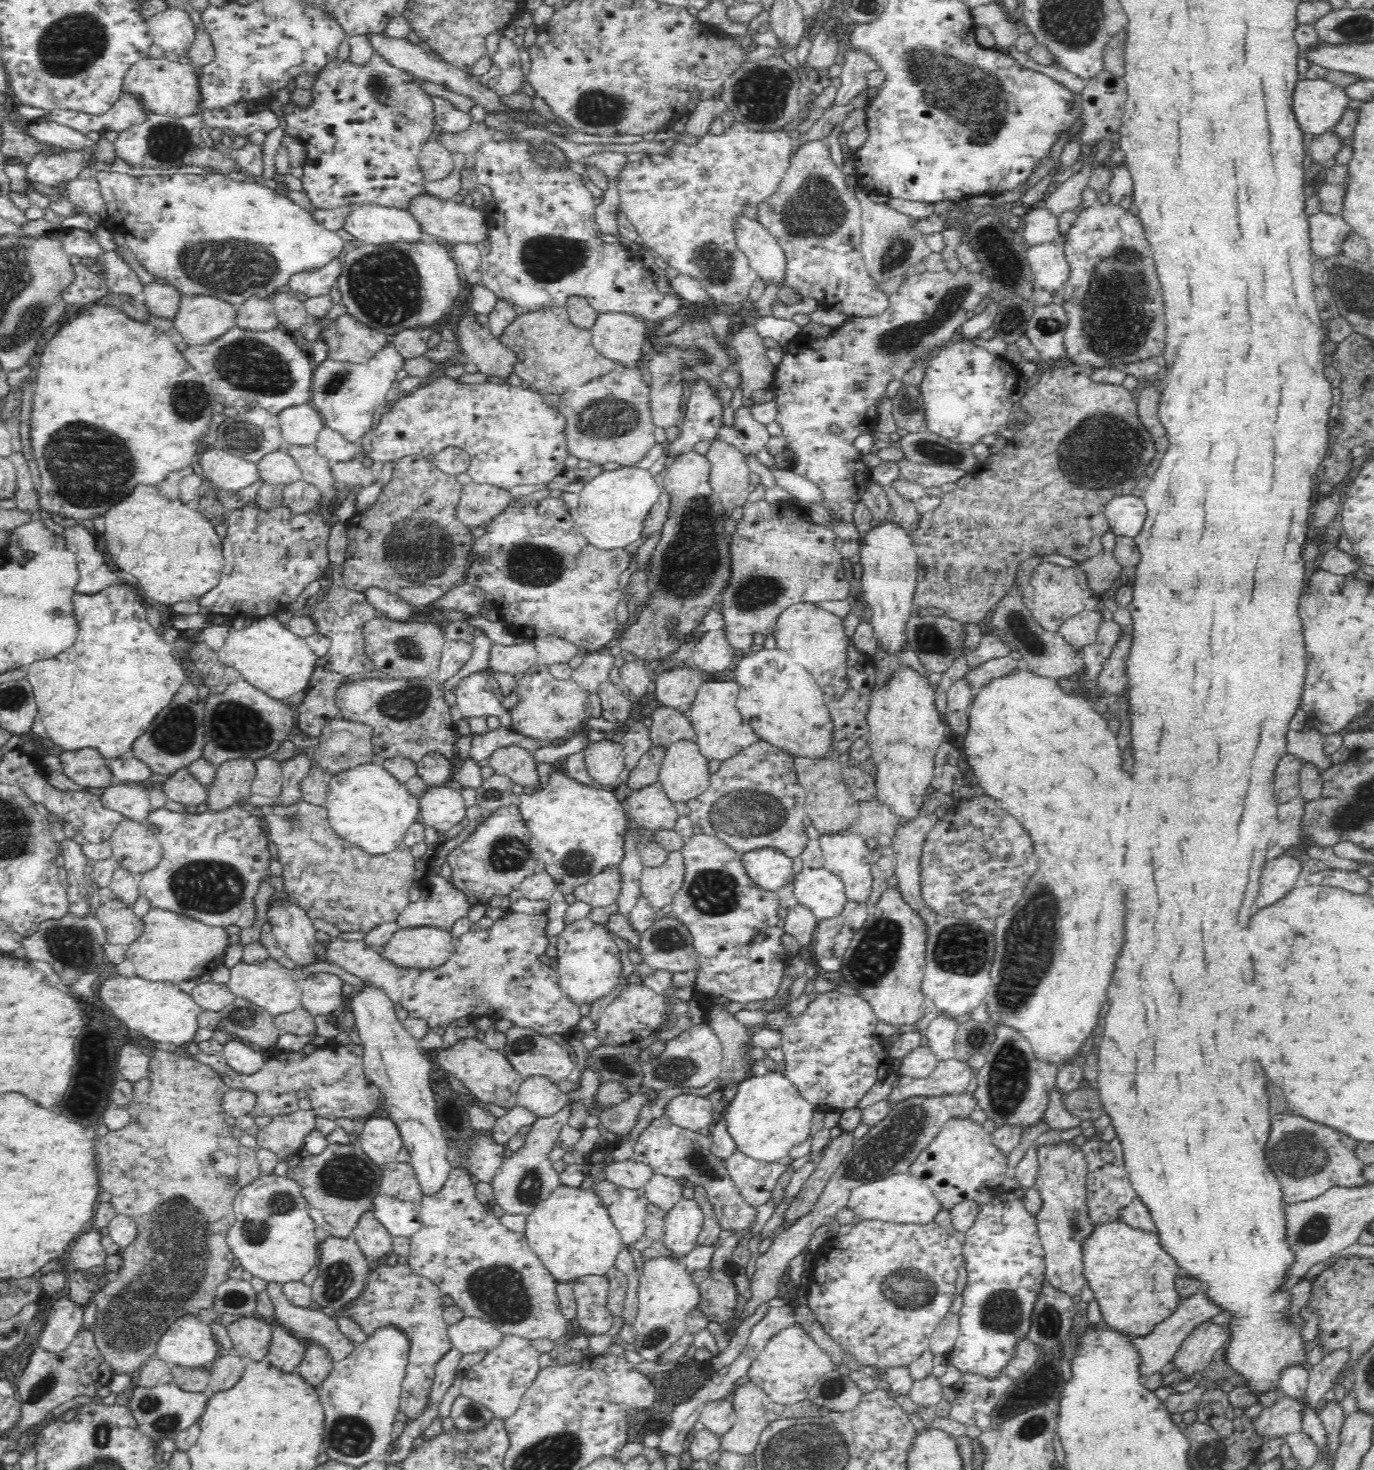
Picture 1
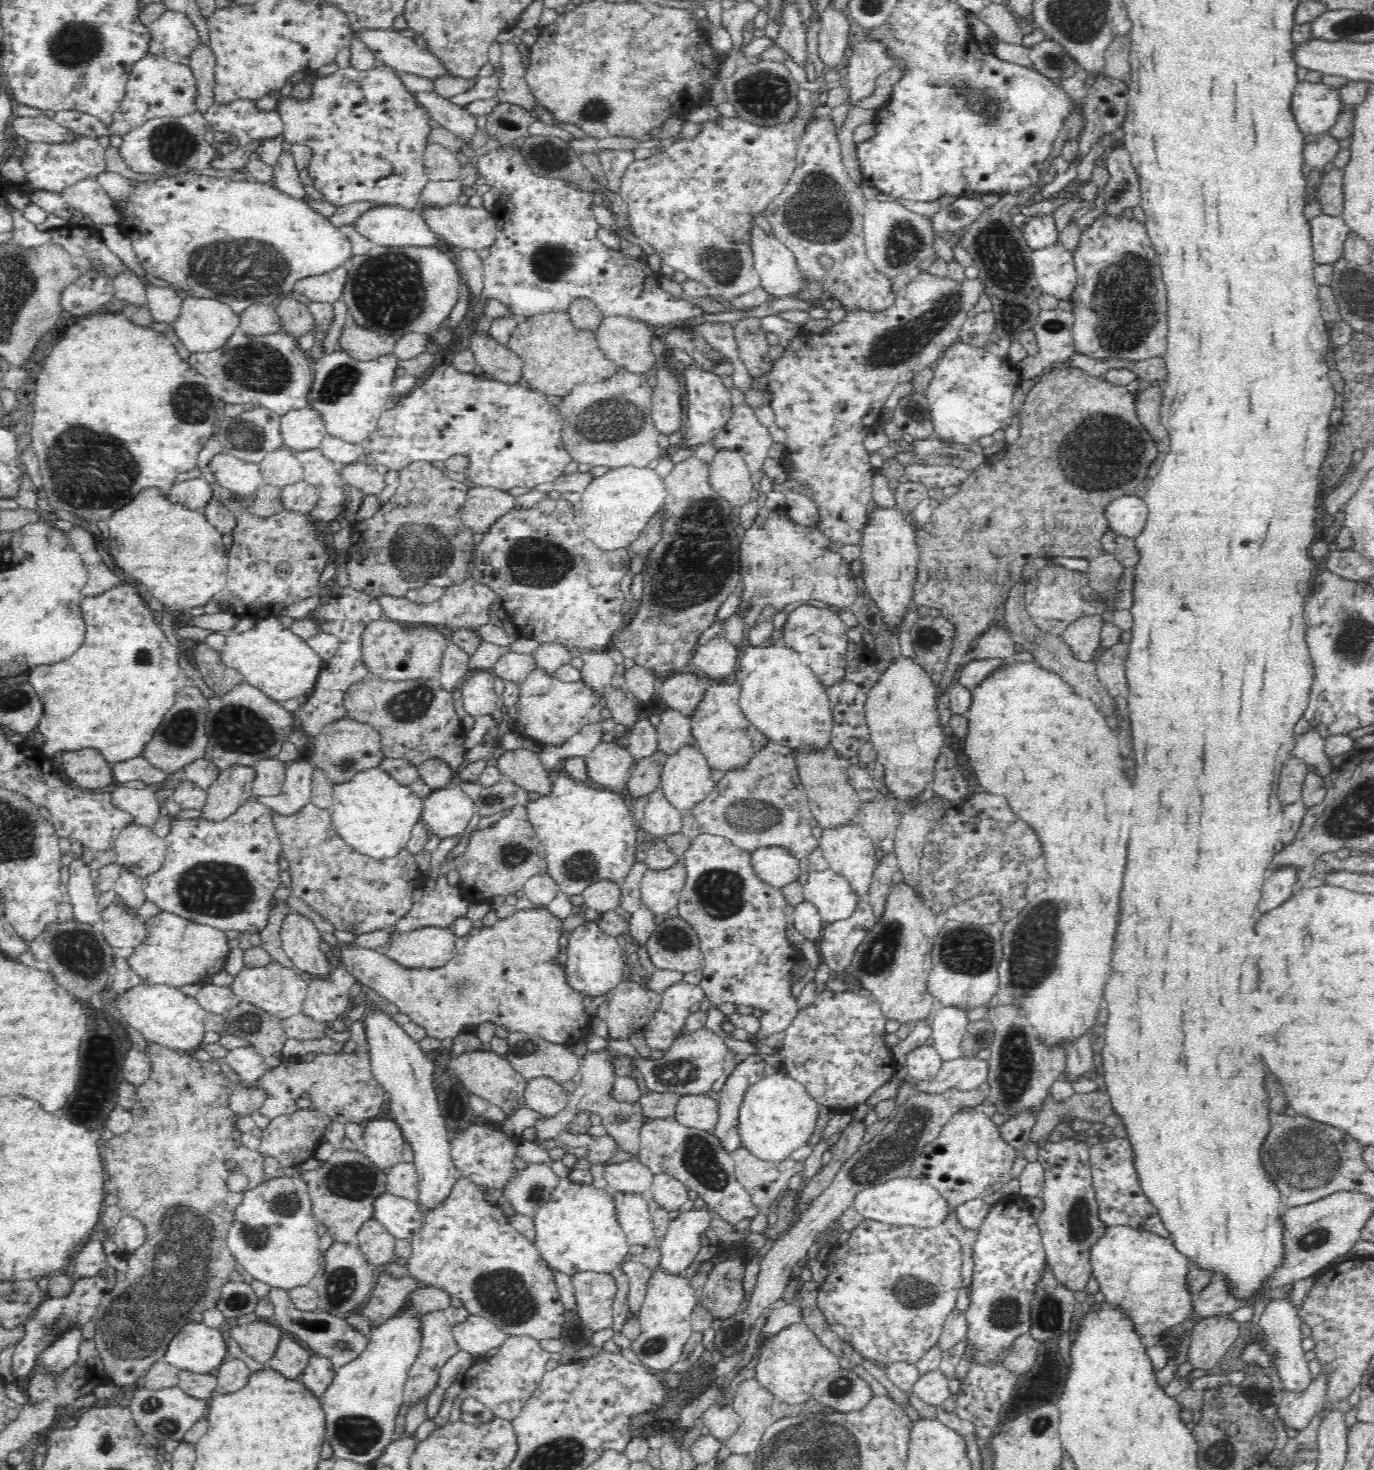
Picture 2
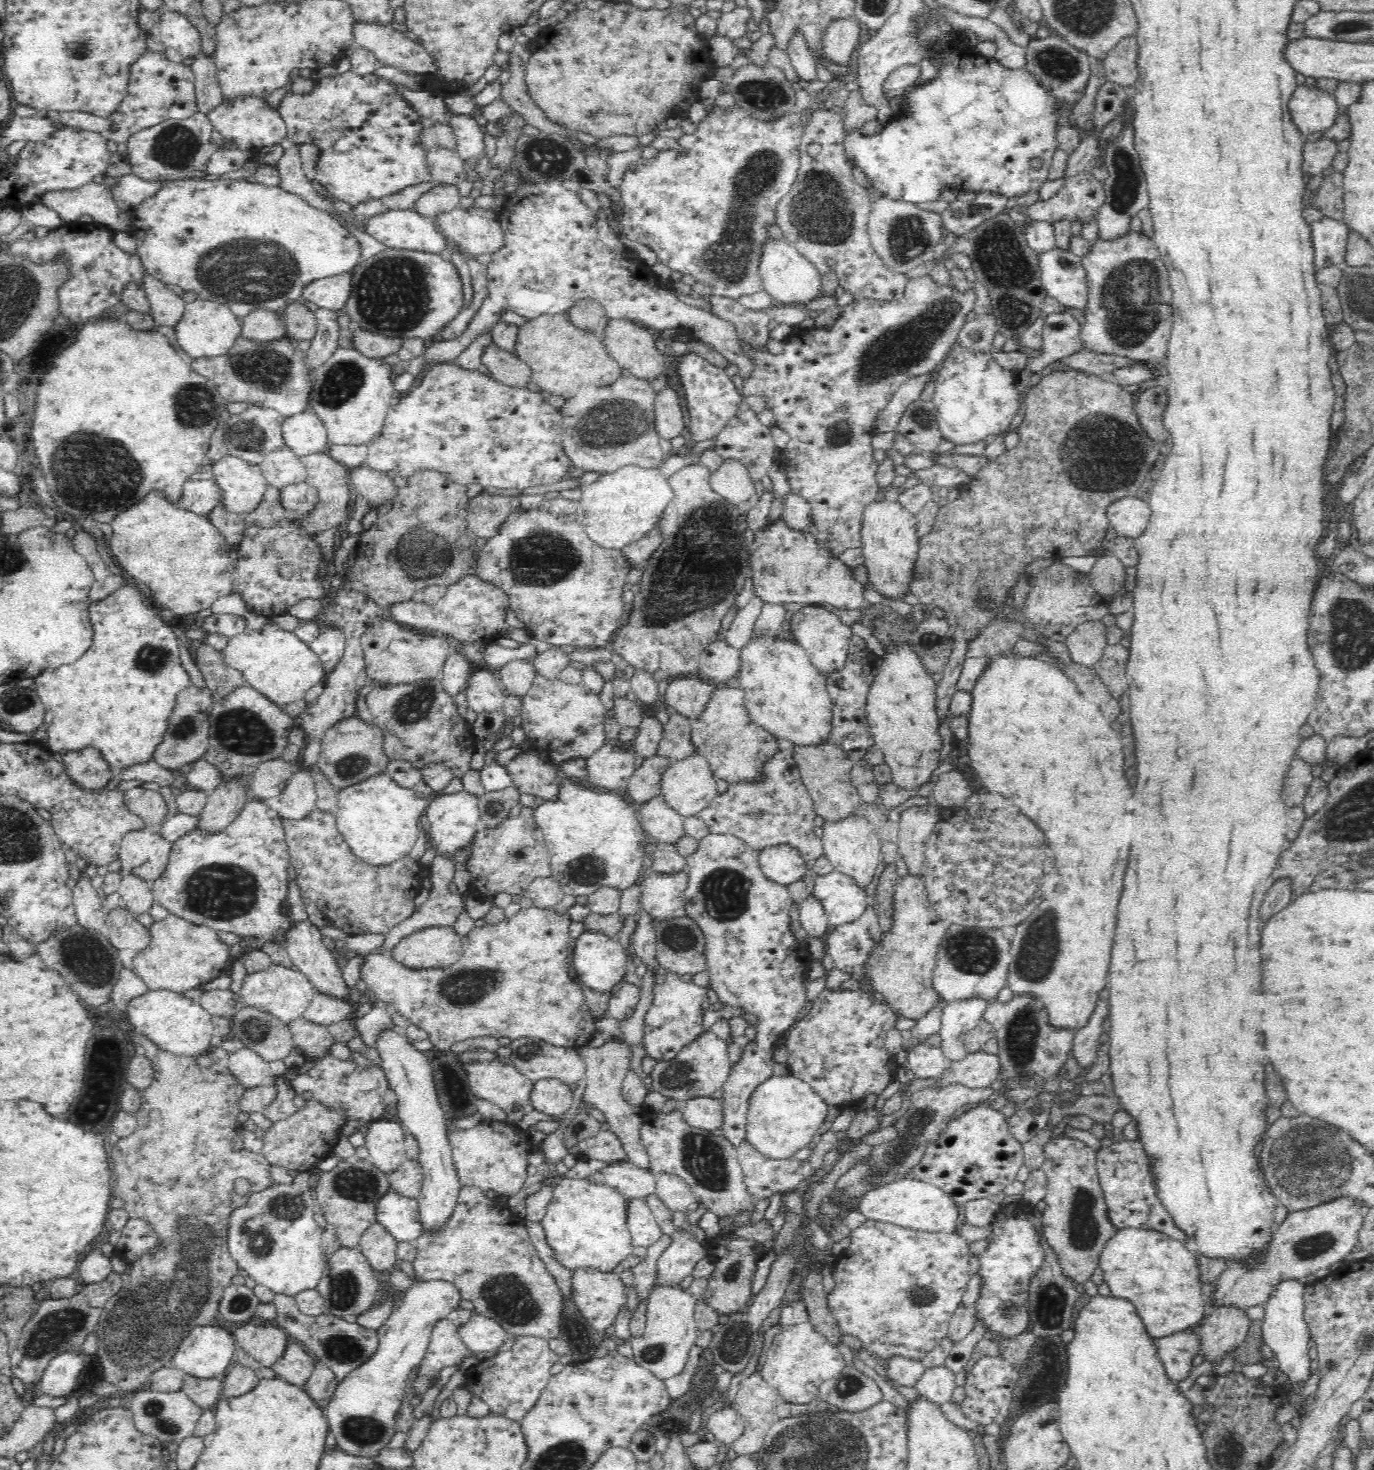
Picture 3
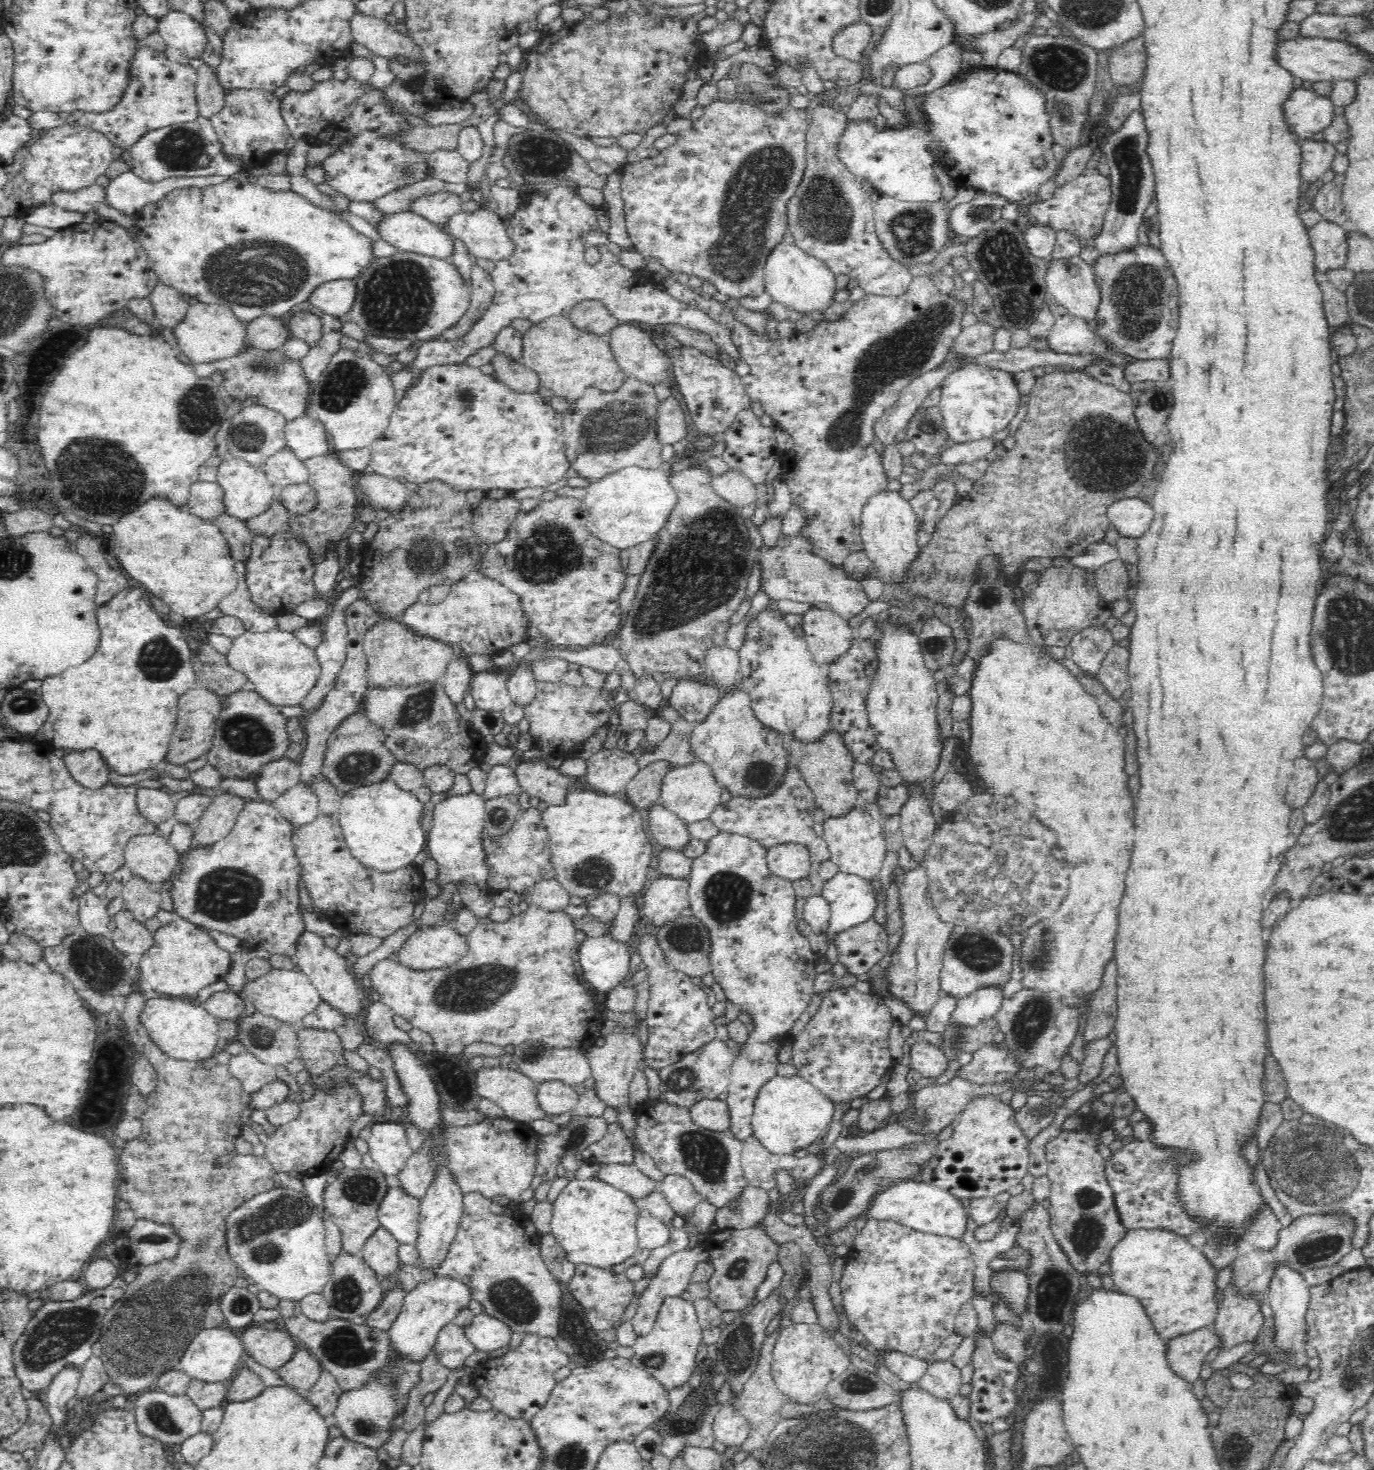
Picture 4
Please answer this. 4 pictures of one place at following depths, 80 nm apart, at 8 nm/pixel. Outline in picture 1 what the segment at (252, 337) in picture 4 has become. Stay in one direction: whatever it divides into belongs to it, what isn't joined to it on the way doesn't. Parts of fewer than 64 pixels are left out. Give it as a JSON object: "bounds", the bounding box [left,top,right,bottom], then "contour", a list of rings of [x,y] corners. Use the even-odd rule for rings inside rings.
{"bounds":[236,296,279,331],"contour":[[[247,296],[237,307],[236,326],[246,330],[270,331],[279,328],[271,299],[261,296]]]}

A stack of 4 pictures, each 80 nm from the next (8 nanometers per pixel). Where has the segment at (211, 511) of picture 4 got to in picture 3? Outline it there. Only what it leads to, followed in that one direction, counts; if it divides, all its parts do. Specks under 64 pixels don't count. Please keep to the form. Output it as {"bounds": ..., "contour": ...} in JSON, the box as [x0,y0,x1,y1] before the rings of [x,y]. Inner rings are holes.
{"bounds":[178,478,222,516],"contour":[[[188,478],[182,483],[178,502],[182,508],[206,516],[214,505],[221,502],[221,498],[222,492],[213,479],[193,480]]]}

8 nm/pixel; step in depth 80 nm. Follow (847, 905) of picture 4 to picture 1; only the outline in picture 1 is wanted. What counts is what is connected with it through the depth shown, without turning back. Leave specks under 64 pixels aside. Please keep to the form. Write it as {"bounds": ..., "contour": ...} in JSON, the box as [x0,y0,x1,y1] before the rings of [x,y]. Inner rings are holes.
{"bounds":[792,867,847,919],"contour":[[[803,867],[794,875],[792,886],[792,894],[799,904],[818,919],[841,913],[847,900],[843,894],[843,882],[824,867]]]}

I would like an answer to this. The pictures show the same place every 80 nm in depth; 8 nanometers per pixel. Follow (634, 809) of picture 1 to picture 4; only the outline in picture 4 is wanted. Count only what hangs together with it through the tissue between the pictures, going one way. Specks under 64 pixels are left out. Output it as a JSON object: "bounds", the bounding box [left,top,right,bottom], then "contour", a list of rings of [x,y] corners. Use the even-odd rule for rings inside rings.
{"bounds":[644,803,691,850],"contour":[[[660,803],[654,804],[645,812],[644,823],[655,846],[680,850],[691,837],[684,819]]]}

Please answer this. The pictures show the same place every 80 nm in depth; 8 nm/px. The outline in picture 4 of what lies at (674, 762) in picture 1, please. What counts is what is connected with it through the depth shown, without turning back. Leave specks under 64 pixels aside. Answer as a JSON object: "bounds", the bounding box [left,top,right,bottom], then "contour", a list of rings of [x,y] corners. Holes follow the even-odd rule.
{"bounds":[659,759,721,824],"contour":[[[695,759],[688,764],[669,768],[661,784],[659,803],[684,819],[687,824],[706,820],[710,812],[714,812],[715,806],[720,804],[721,787],[710,765]]]}

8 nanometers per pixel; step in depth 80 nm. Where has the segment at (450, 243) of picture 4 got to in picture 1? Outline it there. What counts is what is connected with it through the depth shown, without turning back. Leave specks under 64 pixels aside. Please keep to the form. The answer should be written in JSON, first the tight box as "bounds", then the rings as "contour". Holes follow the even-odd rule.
{"bounds":[342,204,426,244],"contour":[[[376,204],[353,206],[344,218],[342,230],[363,244],[420,242],[426,238],[408,210]]]}

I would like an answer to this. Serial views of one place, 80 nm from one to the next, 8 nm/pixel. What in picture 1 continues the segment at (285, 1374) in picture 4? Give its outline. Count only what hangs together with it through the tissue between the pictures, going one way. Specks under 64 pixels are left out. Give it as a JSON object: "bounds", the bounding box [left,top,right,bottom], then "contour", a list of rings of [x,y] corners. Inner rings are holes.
{"bounds":[266,1325,304,1371],"contour":[[[284,1325],[271,1326],[270,1342],[267,1346],[266,1359],[282,1371],[294,1371],[293,1368],[302,1360],[304,1342],[298,1339]]]}

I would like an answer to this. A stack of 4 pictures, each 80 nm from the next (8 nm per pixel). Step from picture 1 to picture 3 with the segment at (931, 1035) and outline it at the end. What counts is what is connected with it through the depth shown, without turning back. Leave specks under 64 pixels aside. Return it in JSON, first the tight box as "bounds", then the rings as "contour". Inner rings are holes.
{"bounds":[939,1000,988,1061],"contour":[[[956,1000],[942,1006],[939,1014],[940,1047],[944,1058],[957,1061],[968,1055],[964,1048],[964,1034],[972,1030],[981,1020],[984,1007],[988,1000]]]}

